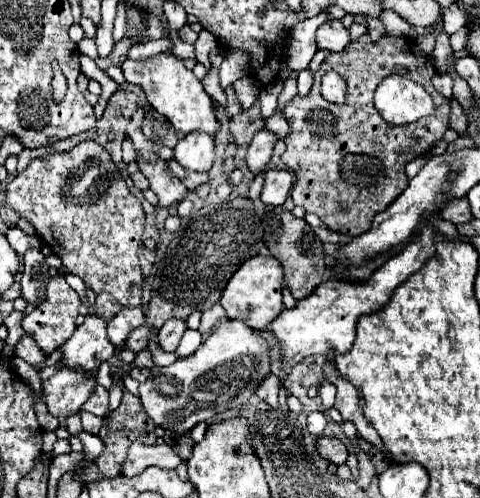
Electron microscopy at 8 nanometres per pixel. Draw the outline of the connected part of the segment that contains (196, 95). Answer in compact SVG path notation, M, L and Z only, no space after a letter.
M161 53L153 55L147 59L137 59L121 65L127 83L139 85L149 101L149 105L165 115L175 129L181 133L191 133L191 131L203 131L203 133L219 133L219 121L215 119L213 107L211 107L211 97L205 93L201 81L193 75L193 71L187 71L183 65L183 59L179 59L173 53Z

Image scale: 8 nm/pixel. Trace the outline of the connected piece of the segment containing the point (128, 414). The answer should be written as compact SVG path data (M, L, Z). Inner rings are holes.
M123 387L121 405L119 405L109 417L103 419L99 437L101 437L101 441L105 443L105 449L103 449L103 453L95 459L95 465L99 467L99 471L101 471L105 477L111 477L111 479L119 475L119 465L125 461L127 449L129 449L129 445L131 445L133 441L143 441L143 443L149 443L149 445L157 441L157 437L155 437L155 423L147 417L147 413L143 413L143 407L141 407L139 397L131 395L125 387Z

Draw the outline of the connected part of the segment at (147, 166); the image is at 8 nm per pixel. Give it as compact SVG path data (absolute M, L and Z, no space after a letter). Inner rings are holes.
M137 151L139 171L147 177L149 189L159 197L161 207L179 203L187 195L187 187L171 173L167 161L153 151Z

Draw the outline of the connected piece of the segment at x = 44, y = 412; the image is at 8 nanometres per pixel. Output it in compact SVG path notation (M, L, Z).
M38 401L35 403L34 409L41 429L43 431L55 432L59 427L59 422L56 417L48 412L47 406L43 402Z

